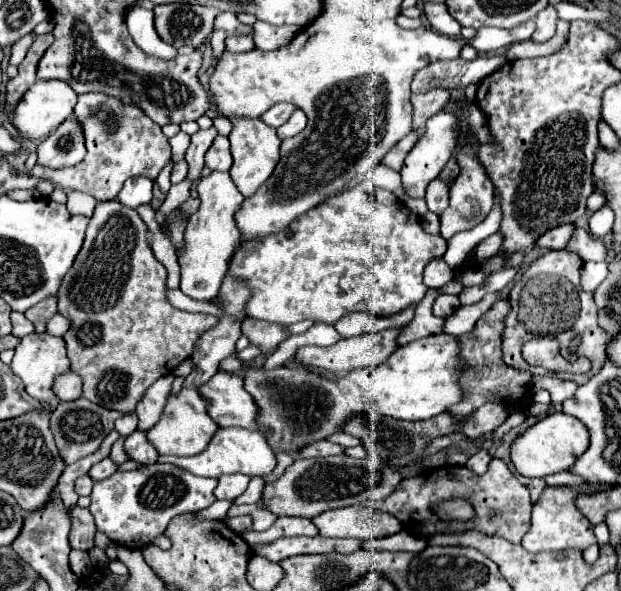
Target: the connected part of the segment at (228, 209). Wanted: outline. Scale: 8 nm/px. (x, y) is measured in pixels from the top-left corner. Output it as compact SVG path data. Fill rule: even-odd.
M213 171L199 179L197 183L201 207L191 215L187 225L187 247L179 255L181 265L181 291L193 299L213 299L219 293L223 277L227 273L227 263L239 243L239 227L235 223L235 213L243 203L243 195L233 183L229 173Z

